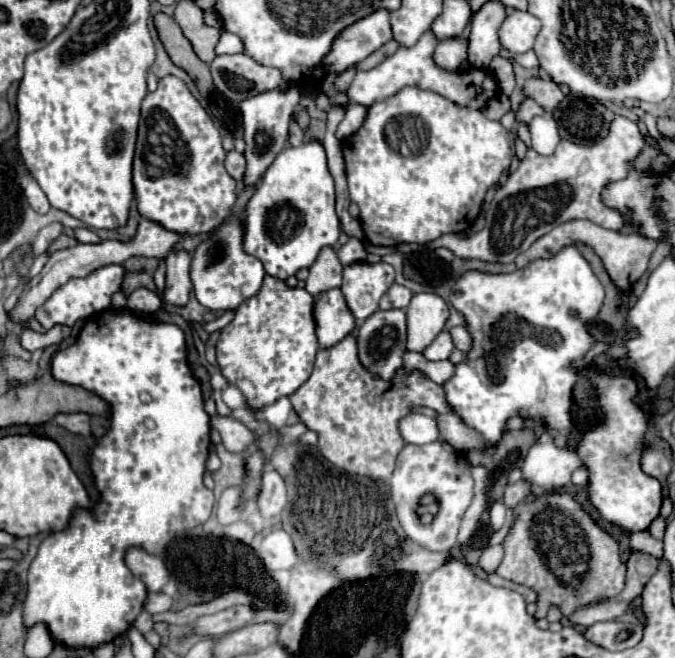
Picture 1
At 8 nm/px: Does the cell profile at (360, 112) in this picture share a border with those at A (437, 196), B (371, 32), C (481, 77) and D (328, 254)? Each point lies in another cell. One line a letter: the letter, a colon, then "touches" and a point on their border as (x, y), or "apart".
A: touches (359, 127)
B: apart
C: touches (358, 103)
D: apart

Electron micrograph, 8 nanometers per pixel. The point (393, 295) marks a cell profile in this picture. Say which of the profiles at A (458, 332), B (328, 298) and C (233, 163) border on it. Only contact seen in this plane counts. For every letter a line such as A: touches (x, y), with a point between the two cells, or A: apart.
A: apart
B: apart
C: apart

